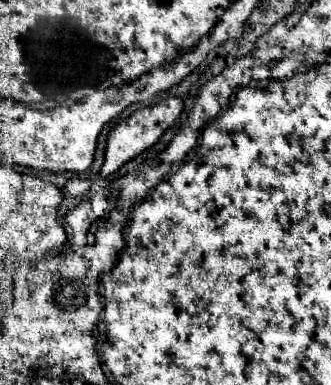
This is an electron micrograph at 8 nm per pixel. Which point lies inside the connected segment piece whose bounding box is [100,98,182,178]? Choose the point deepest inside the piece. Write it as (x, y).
(141, 131)

